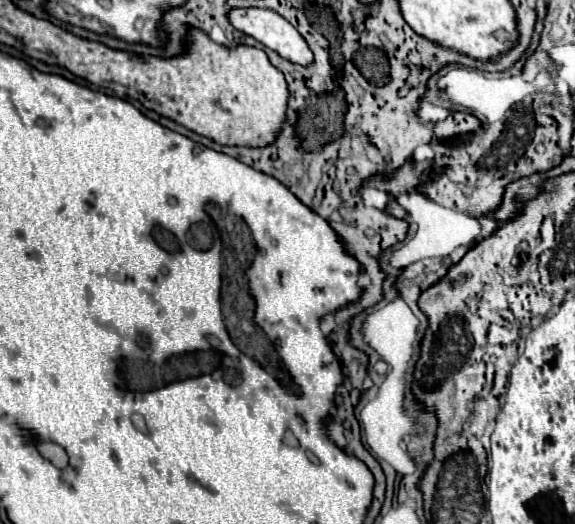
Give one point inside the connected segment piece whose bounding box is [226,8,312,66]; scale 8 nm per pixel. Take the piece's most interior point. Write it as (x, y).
(264, 25)

